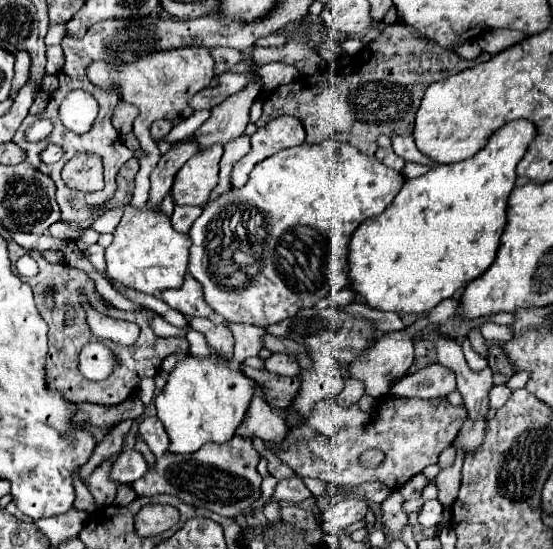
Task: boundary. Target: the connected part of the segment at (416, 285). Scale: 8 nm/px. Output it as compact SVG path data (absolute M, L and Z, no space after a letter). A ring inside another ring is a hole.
M516 119L516 121L508 121L506 125L502 125L502 129L496 129L488 143L470 159L464 159L464 161L458 161L458 163L446 163L446 165L436 165L432 167L428 173L416 177L416 179L408 179L404 183L404 189L394 197L394 201L386 207L386 211L378 217L372 217L368 219L366 223L362 223L354 235L352 235L352 241L350 241L350 281L352 281L352 289L364 297L368 301L368 305L376 307L376 309L386 309L386 311L398 311L398 313L424 313L424 311L430 311L434 309L440 301L444 299L450 299L454 297L454 293L458 293L458 289L462 289L464 285L468 285L472 279L476 279L478 275L482 275L494 261L496 257L496 251L498 251L498 245L500 245L500 237L502 237L502 231L506 229L506 223L508 223L508 199L510 199L510 193L512 189L516 187L516 181L518 181L518 173L516 173L516 167L518 163L522 161L522 157L526 155L530 143L534 141L536 137L536 125L528 119Z

